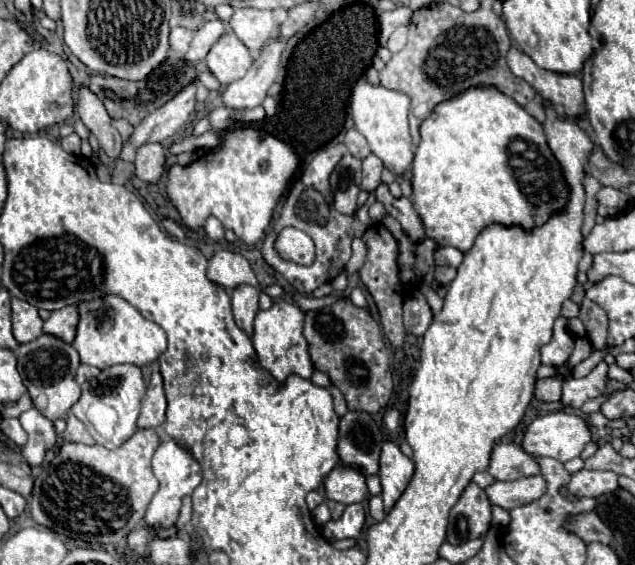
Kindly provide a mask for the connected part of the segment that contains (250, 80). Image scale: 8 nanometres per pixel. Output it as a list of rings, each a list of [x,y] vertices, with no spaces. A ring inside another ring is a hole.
[[[275,40],[267,46],[263,46],[261,56],[253,62],[249,72],[241,80],[229,84],[221,92],[223,104],[227,108],[255,108],[255,106],[259,106],[265,100],[269,86],[277,78],[279,58],[281,58],[283,48],[285,48],[283,40]]]

